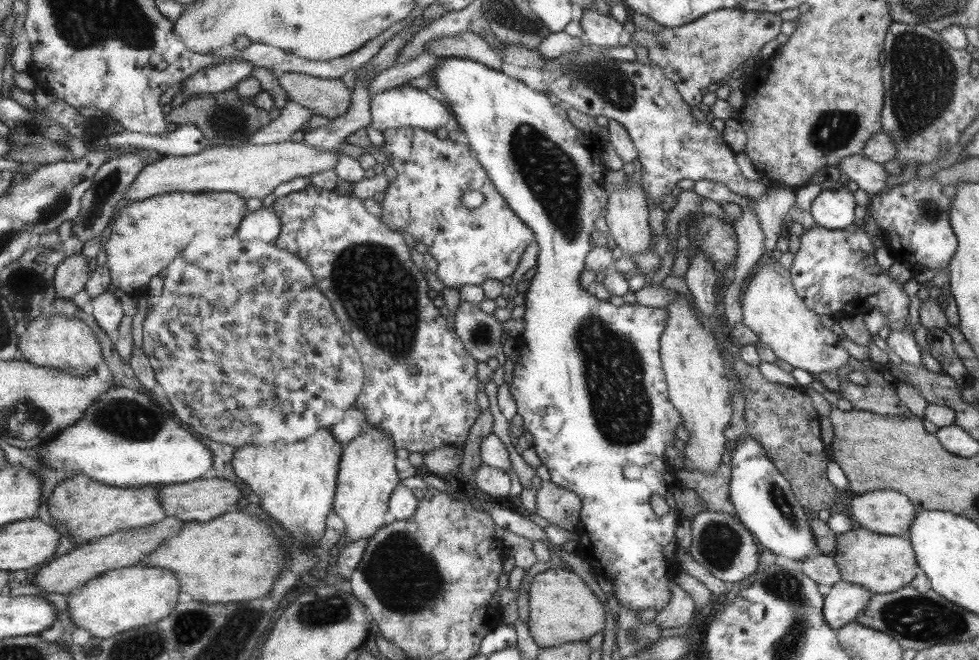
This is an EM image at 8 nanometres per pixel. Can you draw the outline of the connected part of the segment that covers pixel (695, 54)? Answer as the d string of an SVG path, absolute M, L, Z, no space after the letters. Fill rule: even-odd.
M719 9L677 28L660 26L657 32L635 29L631 41L647 49L649 61L661 67L663 75L673 81L685 104L691 107L700 103L698 91L703 86L725 79L747 59L755 58L761 48L779 34L781 23L778 13Z

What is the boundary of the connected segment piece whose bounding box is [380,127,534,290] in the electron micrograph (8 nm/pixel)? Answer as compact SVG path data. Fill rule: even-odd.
M393 128L382 135L382 152L396 172L380 202L385 226L407 232L426 246L426 252L437 262L434 273L447 288L459 290L465 285L480 285L487 278L507 278L517 268L527 244L534 240L533 231L497 193L467 144L439 139L421 128ZM465 190L481 192L483 204L479 208L461 206L459 199Z

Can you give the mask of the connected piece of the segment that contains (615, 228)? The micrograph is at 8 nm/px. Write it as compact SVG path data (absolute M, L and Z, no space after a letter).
M623 163L621 171L625 173L626 188L608 194L608 204L607 208L605 208L604 221L606 222L608 235L613 239L615 246L623 250L623 255L631 258L631 256L641 254L641 252L645 252L649 248L652 235L649 224L647 223L647 214L649 212L646 208L644 195L638 188L639 184L632 177L632 173L636 171L635 166L632 163Z

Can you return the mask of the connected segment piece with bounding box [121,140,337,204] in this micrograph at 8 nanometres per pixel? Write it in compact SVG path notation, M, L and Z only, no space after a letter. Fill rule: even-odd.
M285 141L275 144L251 145L249 142L239 146L225 146L214 144L211 147L205 147L197 154L189 156L171 156L163 155L159 160L147 163L135 176L129 191L126 191L122 204L129 204L133 201L147 200L153 196L169 194L170 192L233 192L244 200L256 198L261 201L266 195L271 195L272 191L293 178L309 177L313 172L329 170L335 168L335 158L337 150L335 148L325 151L325 149L315 149L311 145L305 145L303 141L293 142Z

